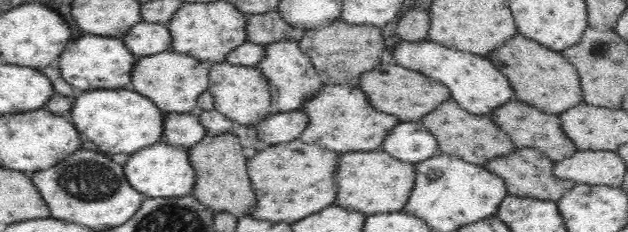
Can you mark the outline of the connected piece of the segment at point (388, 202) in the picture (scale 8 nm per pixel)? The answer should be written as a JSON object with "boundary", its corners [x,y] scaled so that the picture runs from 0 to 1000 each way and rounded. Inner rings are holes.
{"boundary":[[[607,642],[557,655],[538,672],[538,733],[532,776],[532,879],[581,927],[623,918],[640,909],[650,879],[662,784],[662,716],[653,698],[637,694]]]}

